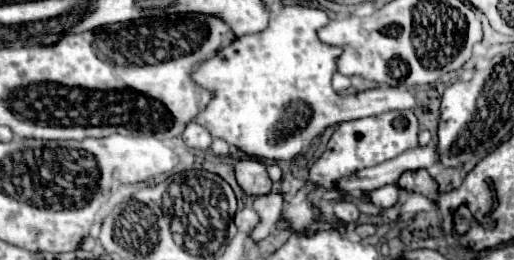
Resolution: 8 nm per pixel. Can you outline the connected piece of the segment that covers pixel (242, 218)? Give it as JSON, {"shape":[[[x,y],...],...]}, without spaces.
{"shape":[[[241,208],[235,214],[235,224],[241,232],[251,232],[257,226],[257,222],[259,222],[259,216],[253,208]]]}

